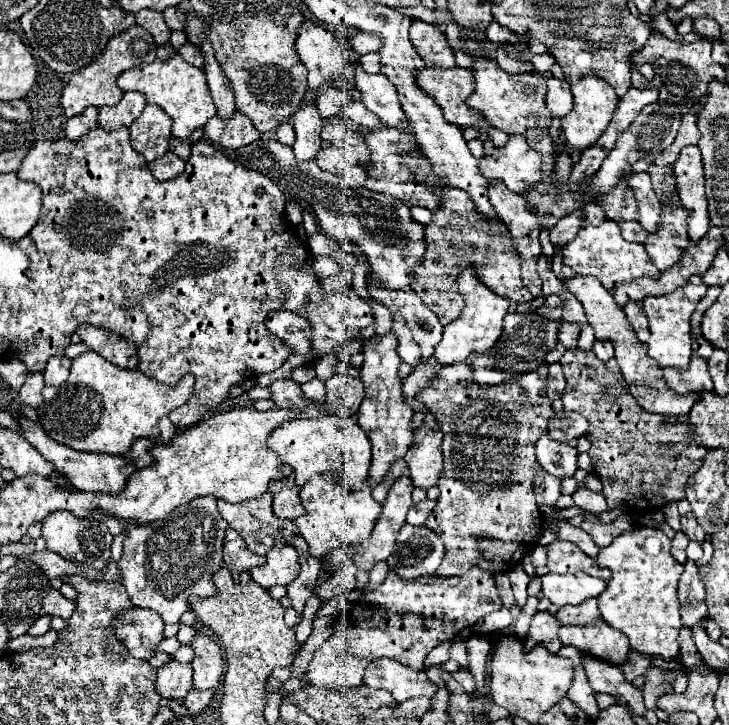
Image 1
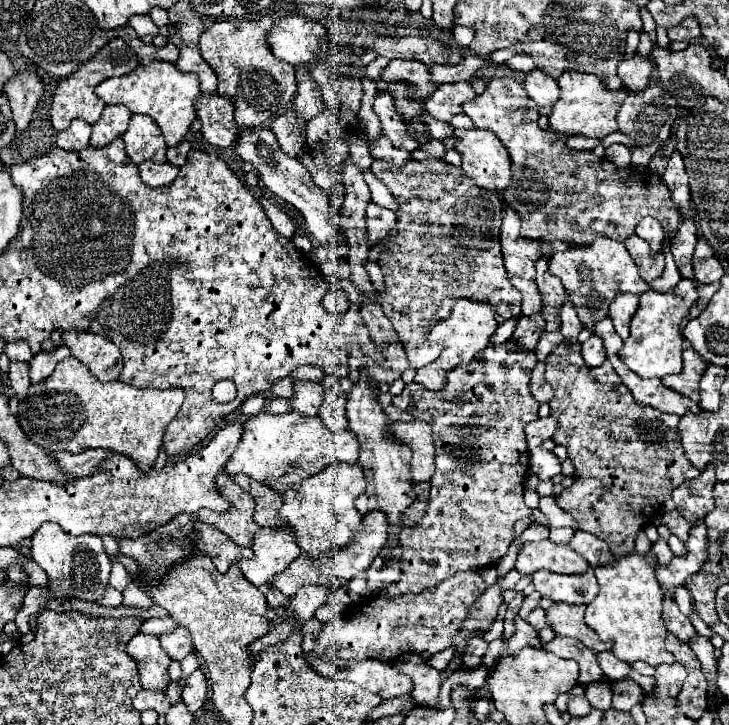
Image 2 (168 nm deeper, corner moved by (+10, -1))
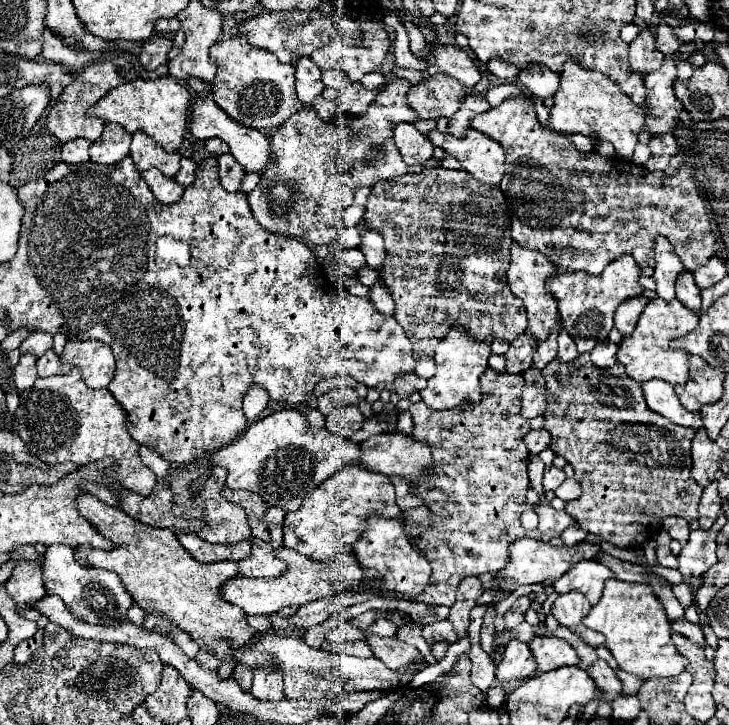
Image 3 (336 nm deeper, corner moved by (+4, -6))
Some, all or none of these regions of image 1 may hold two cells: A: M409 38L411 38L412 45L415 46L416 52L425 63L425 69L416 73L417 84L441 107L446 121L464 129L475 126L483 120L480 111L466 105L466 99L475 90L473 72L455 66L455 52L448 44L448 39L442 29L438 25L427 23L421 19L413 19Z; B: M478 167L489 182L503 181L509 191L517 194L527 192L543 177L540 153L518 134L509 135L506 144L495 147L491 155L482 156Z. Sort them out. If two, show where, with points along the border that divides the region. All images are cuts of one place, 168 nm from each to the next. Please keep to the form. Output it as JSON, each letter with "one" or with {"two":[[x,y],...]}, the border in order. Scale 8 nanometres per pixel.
{"A":{"two":[[425,66],[440,66],[454,67]]},"B":"one"}

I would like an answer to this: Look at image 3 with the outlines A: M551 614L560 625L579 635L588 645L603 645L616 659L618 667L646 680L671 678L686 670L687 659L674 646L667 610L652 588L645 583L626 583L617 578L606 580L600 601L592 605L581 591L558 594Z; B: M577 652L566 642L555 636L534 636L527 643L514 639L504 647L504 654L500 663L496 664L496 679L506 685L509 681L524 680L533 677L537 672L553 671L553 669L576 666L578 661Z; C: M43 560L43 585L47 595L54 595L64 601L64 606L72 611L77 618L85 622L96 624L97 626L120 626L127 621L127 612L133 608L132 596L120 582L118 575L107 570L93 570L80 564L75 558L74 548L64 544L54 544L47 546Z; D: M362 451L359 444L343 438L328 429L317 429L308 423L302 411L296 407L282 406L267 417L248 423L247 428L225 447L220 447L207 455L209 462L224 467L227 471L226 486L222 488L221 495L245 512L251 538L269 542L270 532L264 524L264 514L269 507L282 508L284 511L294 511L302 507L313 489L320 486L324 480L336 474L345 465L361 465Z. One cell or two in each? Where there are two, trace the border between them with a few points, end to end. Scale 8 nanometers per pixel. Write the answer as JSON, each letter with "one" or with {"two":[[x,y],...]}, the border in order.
{"A":{"two":[[593,605],[581,619],[581,622],[599,633],[604,638],[603,644]]},"B":{"two":[[527,644],[527,649],[531,654],[537,671]]},"C":"one","D":{"two":[[226,486],[233,489],[251,490],[268,507]]}}

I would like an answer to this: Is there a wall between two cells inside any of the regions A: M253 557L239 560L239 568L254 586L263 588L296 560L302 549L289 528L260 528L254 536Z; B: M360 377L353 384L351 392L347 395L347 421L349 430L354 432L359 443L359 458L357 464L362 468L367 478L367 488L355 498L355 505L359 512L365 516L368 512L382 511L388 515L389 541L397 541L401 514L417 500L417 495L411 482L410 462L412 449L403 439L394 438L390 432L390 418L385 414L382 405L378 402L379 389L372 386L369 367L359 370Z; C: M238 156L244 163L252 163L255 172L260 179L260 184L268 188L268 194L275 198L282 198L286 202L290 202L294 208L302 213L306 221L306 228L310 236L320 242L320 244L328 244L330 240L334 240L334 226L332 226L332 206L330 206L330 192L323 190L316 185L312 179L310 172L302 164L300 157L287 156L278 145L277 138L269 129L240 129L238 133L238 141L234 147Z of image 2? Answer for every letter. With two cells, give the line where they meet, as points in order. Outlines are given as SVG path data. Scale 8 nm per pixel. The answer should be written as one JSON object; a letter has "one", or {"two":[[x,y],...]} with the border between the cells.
{"A":"one","B":"one","C":"one"}

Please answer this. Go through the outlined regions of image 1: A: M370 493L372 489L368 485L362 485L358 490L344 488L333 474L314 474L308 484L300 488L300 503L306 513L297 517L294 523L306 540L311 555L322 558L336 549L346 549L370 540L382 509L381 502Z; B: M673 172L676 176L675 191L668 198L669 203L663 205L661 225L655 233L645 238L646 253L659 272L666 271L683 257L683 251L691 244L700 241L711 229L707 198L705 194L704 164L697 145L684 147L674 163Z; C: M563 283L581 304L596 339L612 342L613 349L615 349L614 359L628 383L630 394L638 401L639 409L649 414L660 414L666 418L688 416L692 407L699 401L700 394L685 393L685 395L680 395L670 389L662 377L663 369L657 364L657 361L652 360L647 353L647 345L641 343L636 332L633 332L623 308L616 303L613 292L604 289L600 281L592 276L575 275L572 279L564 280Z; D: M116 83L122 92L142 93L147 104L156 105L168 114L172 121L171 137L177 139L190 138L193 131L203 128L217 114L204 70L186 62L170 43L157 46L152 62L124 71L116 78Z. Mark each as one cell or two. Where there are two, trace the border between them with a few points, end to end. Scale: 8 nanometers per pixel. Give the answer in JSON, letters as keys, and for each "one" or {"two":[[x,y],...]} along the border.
{"A":"one","B":{"two":[[675,190],[679,202],[687,212],[686,237],[691,243]]},"C":"one","D":"one"}

